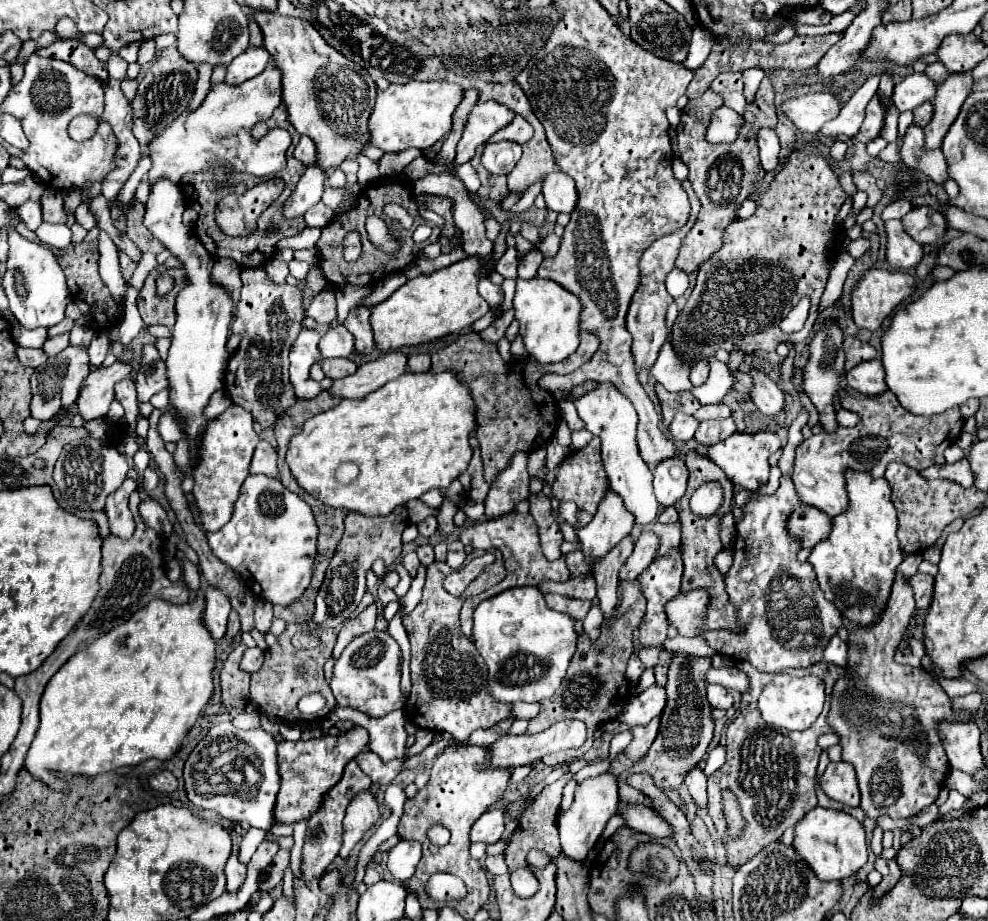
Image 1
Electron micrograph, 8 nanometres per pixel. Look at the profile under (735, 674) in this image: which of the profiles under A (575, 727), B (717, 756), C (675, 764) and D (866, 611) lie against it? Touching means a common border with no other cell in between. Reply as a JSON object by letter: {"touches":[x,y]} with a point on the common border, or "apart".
{"A":"apart","B":"apart","C":{"touches":[705,675]},"D":"apart"}

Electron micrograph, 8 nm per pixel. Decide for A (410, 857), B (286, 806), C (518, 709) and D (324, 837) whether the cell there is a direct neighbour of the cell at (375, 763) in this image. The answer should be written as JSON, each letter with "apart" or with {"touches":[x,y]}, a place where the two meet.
{"A":"apart","B":{"touches":[359,753]},"C":"apart","D":{"touches":[363,771]}}

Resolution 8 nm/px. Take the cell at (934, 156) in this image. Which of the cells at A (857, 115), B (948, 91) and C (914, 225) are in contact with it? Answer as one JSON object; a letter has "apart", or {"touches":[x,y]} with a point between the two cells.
{"A":"apart","B":{"touches":[924,141]},"C":"apart"}

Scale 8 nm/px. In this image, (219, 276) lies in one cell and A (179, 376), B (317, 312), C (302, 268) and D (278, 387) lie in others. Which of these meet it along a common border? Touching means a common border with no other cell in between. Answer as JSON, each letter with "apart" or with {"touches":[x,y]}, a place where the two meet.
{"A":{"touches":[215,283]},"B":"apart","C":"apart","D":{"touches":[241,280]}}

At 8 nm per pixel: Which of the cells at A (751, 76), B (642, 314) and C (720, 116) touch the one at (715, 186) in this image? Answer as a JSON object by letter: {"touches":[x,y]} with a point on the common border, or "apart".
{"A":{"touches":[757,88]},"B":{"touches":[693,223]},"C":{"touches":[725,141]}}

